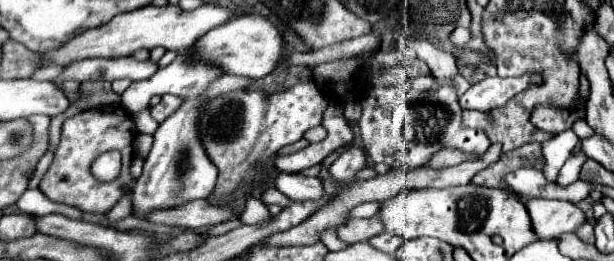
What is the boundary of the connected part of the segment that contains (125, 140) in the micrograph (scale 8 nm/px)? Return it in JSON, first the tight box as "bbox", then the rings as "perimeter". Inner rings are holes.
{"bbox":[39,106,135,214],"perimeter":[[[121,106],[87,110],[77,116],[67,118],[63,124],[61,142],[55,150],[53,164],[43,176],[39,190],[53,202],[63,202],[63,204],[81,208],[85,212],[95,212],[95,214],[109,212],[125,196],[127,188],[133,184],[133,178],[129,172],[131,160],[133,160],[133,148],[131,148],[133,138],[135,138],[135,124]],[[105,150],[119,150],[123,156],[123,168],[121,168],[119,178],[115,178],[113,182],[101,184],[99,180],[93,178],[93,174],[89,172],[89,166]]]}

